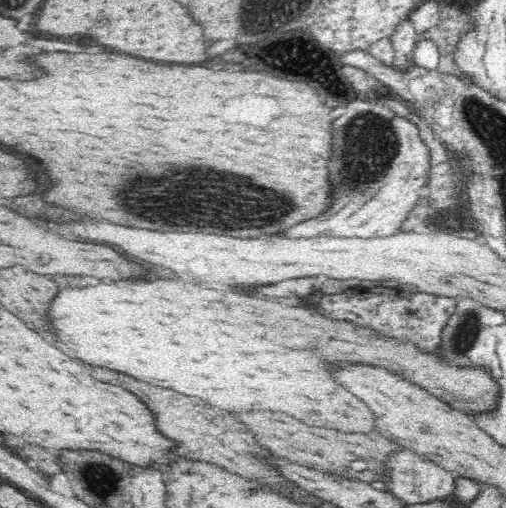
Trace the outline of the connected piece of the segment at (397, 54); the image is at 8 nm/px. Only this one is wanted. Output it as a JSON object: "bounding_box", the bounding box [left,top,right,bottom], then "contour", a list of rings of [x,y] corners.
{"bounding_box":[389,17,419,72],"contour":[[[409,17],[401,19],[395,25],[393,35],[390,35],[389,41],[394,49],[394,59],[392,67],[402,72],[407,70],[412,64],[412,59],[407,56],[413,53],[416,43],[419,40],[418,31]]]}

